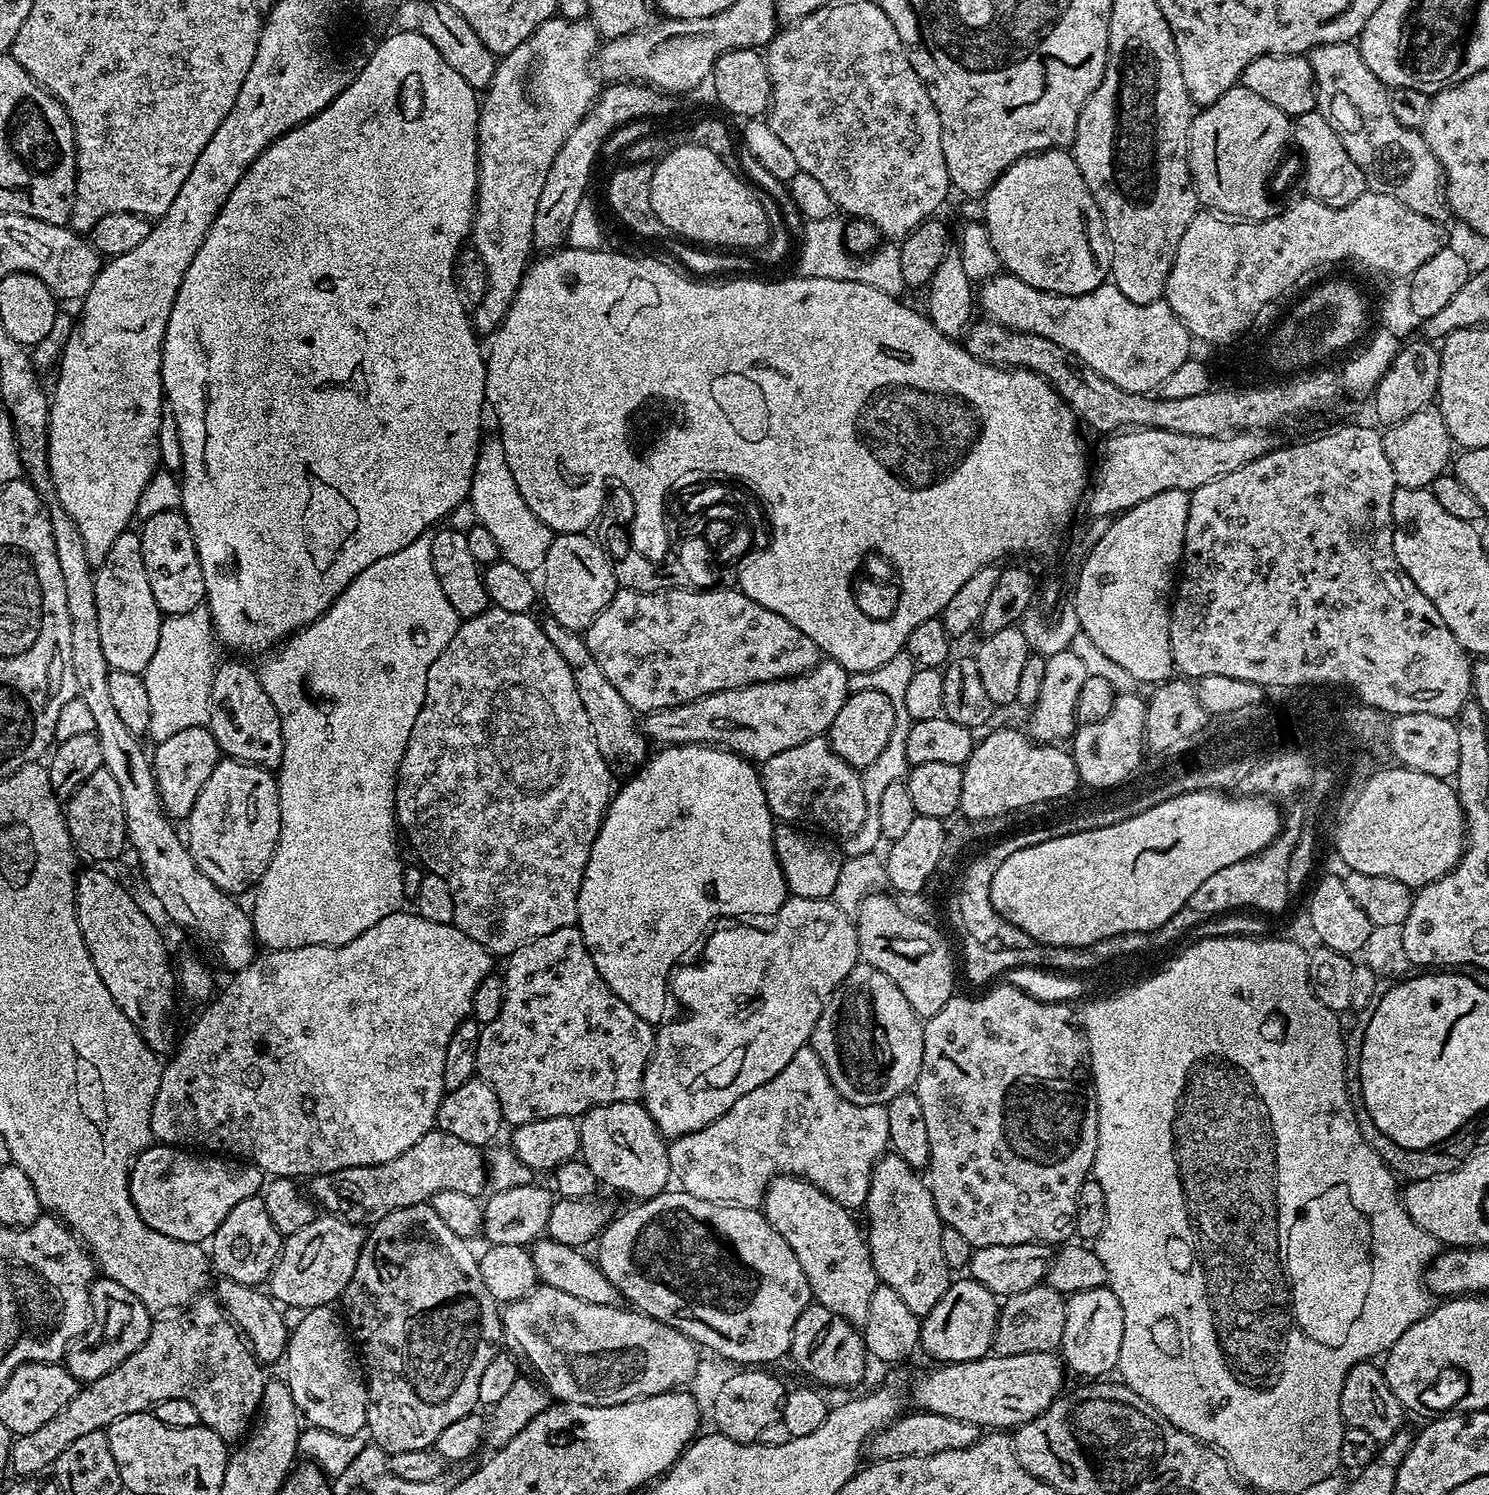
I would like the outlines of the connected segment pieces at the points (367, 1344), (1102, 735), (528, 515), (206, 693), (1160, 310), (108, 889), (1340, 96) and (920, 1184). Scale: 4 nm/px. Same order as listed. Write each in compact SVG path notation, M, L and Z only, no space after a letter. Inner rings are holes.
M431 1203L415 1204L406 1206L402 1210L394 1210L394 1214L386 1214L386 1218L382 1218L367 1229L364 1245L358 1254L358 1266L354 1266L354 1274L342 1297L342 1305L344 1304L342 1316L346 1321L351 1339L358 1349L362 1371L368 1386L366 1432L367 1435L372 1435L371 1443L386 1454L402 1450L431 1449L436 1443L438 1434L442 1434L446 1426L458 1422L458 1418L466 1418L466 1414L477 1411L480 1404L478 1381L482 1379L490 1358L494 1358L501 1347L504 1331L500 1321L501 1309L498 1307L497 1300L490 1294L490 1290L486 1290L486 1282L482 1282L482 1270L477 1253L475 1251L472 1253L472 1248L468 1244L471 1243L465 1237L454 1234L454 1230L450 1230L450 1226L446 1226L446 1222L442 1222L442 1218L434 1214Z
M1125 692L1113 699L1110 714L1106 714L1102 722L1081 724L1077 727L1070 740L1070 751L1080 775L1081 785L1116 788L1139 766L1140 759L1146 756L1144 723L1147 709L1143 695L1140 697L1136 692Z
M499 438L485 439L481 443L468 500L477 522L496 543L500 551L497 552L499 559L529 574L539 573L543 569L546 550L550 550L554 533L546 526L546 522L542 522L542 518L534 514L534 510L530 510L530 506L526 506L522 494L518 494L518 486L514 486L514 474L510 474L510 466L506 466L506 454Z
M201 606L186 614L164 616L160 621L158 650L150 658L150 666L142 674L146 691L150 693L150 726L147 730L153 741L159 742L186 730L190 726L207 725L210 718L210 686L214 682L217 641L214 639L212 616Z
M1001 274L979 285L978 308L987 319L997 320L1013 332L1029 332L1058 342L1090 370L1127 392L1148 394L1159 389L1160 383L1190 358L1186 326L1163 299L1135 304L1111 282L1081 296L1059 296L1026 286L1017 276Z
M92 866L89 872L81 871L76 878L76 917L84 945L94 962L94 970L98 970L98 978L102 978L106 990L110 990L110 998L114 998L122 1014L130 1018L132 1025L156 1053L167 1053L168 1043L172 1040L171 1020L172 1011L176 1008L176 992L178 996L178 976L174 964L168 961L168 948L155 922L140 909L139 902L114 877L99 870L99 867Z
M1352 42L1323 44L1307 53L1307 58L1316 76L1316 102L1319 111L1331 122L1342 146L1346 146L1346 154L1354 158L1354 166L1362 170L1367 191L1398 198L1402 206L1410 206L1410 210L1418 210L1418 214L1431 220L1440 220L1446 212L1444 167L1440 165L1438 158L1434 158L1430 146L1417 129L1402 126L1398 118L1394 118L1394 110L1390 108L1388 101L1389 89L1381 80L1374 78L1374 74L1370 74L1370 66L1362 62L1359 47Z
M885 1154L876 1161L872 1177L870 1178L870 1190L866 1194L866 1202L862 1209L863 1215L868 1215L868 1228L866 1224L866 1239L868 1249L874 1262L877 1281L890 1290L894 1290L914 1310L914 1314L923 1317L938 1306L938 1298L946 1294L950 1283L950 1269L942 1258L942 1234L940 1215L934 1206L934 1198L930 1194L925 1177L909 1164L901 1156Z

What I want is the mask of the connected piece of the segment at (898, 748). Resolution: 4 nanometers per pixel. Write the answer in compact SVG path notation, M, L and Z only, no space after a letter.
M902 651L894 654L894 658L890 658L890 662L882 662L882 666L878 666L878 670L873 672L853 672L848 677L848 687L852 692L878 690L878 694L886 694L886 698L890 698L890 706L894 706L896 711L896 725L886 742L886 746L882 749L882 754L878 754L878 758L869 768L863 769L864 794L869 809L872 810L869 810L866 818L862 818L862 826L858 826L855 834L847 837L845 844L848 845L843 845L842 848L845 857L864 855L867 852L875 853L879 849L878 846L882 844L882 837L878 814L874 809L878 806L878 802L882 802L884 791L891 784L903 781L910 771L910 765L906 758L906 736L910 734L914 721L910 718L910 714L906 714L906 689L908 689L913 671L912 660L907 652Z

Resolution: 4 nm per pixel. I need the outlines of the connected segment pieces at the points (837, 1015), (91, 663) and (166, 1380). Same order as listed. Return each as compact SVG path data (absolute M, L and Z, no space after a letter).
M857 962L846 978L824 1003L822 1014L812 1031L810 1047L816 1051L834 1090L855 1104L887 1106L898 1094L915 1089L916 1079L922 1070L924 1026L921 1016L906 1002L906 994L874 966Z
M52 502L48 504L48 513L50 514L50 526L54 530L54 550L58 550L58 566L62 566L62 582L66 582L66 606L68 607L68 613L72 621L70 622L70 655L72 659L72 664L74 666L74 682L78 689L78 694L82 698L82 702L86 702L86 707L90 709L92 717L94 718L94 726L96 727L96 737L98 738L98 746L102 746L102 762L104 763L104 769L114 777L114 782L118 782L118 790L122 790L122 806L125 810L125 830L127 832L127 843L130 845L130 848L133 848L136 851L136 856L140 859L140 868L144 871L144 880L148 883L148 888L152 891L152 896L154 899L160 903L160 908L177 924L180 928L185 928L202 947L205 948L208 952L213 952L216 955L216 960L224 968L229 968L229 973L235 974L241 972L247 964L251 964L253 960L256 959L258 955L258 941L256 939L256 932L252 929L252 918L247 911L244 912L235 904L233 897L229 893L224 892L218 886L214 886L214 882L204 873L202 870L198 870L198 866L194 862L194 858L188 853L188 845L182 839L181 833L180 836L178 833L172 829L173 821L170 819L167 812L160 807L160 795L156 790L156 779L152 773L152 762L149 756L149 753L146 751L144 753L144 748L140 743L142 743L141 737L130 734L130 730L126 730L126 726L121 722L118 713L113 705L112 700L110 699L110 678L108 673L110 671L108 663L106 662L106 654L102 654L102 638L98 634L98 610L96 609L96 603L94 602L94 566L86 558L86 546L82 546L82 536L78 534L78 526L74 526L74 522L66 514L66 510L61 504Z
M201 1294L187 1308L153 1319L146 1342L142 1342L126 1362L114 1366L110 1374L87 1381L50 1422L30 1434L15 1437L11 1471L20 1478L35 1477L35 1472L51 1469L58 1454L62 1454L70 1442L82 1438L82 1434L105 1431L118 1422L118 1418L147 1412L163 1400L190 1402L190 1406L198 1410L203 1427L214 1430L225 1444L235 1445L247 1437L257 1419L266 1383L263 1371L243 1332L224 1313L220 1301L215 1295Z

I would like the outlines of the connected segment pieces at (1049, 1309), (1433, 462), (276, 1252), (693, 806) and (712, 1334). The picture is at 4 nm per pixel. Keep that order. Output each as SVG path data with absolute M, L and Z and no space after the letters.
M1038 1283L1030 1290L1015 1292L1000 1304L992 1338L992 1352L997 1356L1056 1352L1062 1342L1062 1330L1065 1327L1065 1297L1058 1290L1049 1288L1047 1283Z
M1439 407L1419 408L1410 418L1391 425L1383 433L1386 458L1390 458L1390 470L1394 470L1397 485L1402 488L1428 488L1434 478L1445 475L1447 466L1453 459L1454 441Z
M251 1196L238 1202L218 1230L214 1230L210 1241L210 1264L220 1271L219 1275L226 1280L242 1282L251 1288L263 1285L272 1274L272 1267L280 1256L282 1237L270 1222L270 1214L266 1214L266 1206L260 1196Z
M673 744L656 751L636 769L631 778L625 779L628 781L621 788L619 785L618 791L608 801L608 812L598 830L598 838L594 838L578 894L578 927L590 950L590 958L594 958L594 966L598 966L598 974L602 974L606 986L610 986L610 990L618 994L618 998L622 998L622 1002L626 1002L626 1006L638 1014L638 1018L653 1026L661 1021L664 1007L670 1004L670 985L664 976L666 962L671 963L672 956L680 953L680 948L685 948L688 940L695 938L698 926L704 925L707 916L722 914L727 918L751 918L774 914L790 895L775 854L774 817L760 785L759 771L745 757L707 744Z
M665 1190L649 1200L633 1203L633 1208L626 1209L621 1216L613 1215L609 1219L608 1225L598 1237L598 1243L595 1245L596 1252L594 1251L594 1259L599 1264L602 1274L606 1274L610 1282L614 1282L621 1297L625 1301L629 1300L627 1303L633 1309L690 1337L693 1342L698 1342L701 1349L709 1348L710 1351L733 1360L736 1366L772 1366L770 1364L775 1360L780 1360L783 1356L785 1359L792 1351L794 1322L798 1322L798 1314L802 1314L802 1310L806 1310L806 1306L813 1303L810 1282L806 1282L806 1274L802 1274L802 1266L798 1263L798 1258L794 1258L794 1250L790 1250L786 1238L782 1238L782 1234L778 1234L778 1230L770 1226L770 1222L764 1217L760 1208L739 1208L733 1204L715 1204L706 1202L702 1198L694 1198L689 1192L683 1190L672 1191Z

